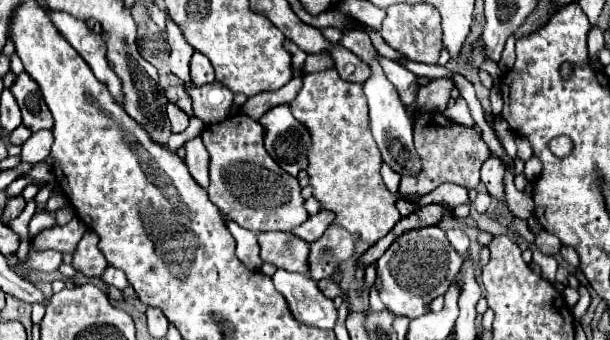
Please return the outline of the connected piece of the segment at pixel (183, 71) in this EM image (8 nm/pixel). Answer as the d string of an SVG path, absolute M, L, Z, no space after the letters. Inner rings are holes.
M168 19L168 45L170 45L170 71L184 81L186 89L192 87L190 81L190 57L194 53L194 49L188 45L188 41L184 39L180 27L176 27L176 23L172 23L172 19Z

